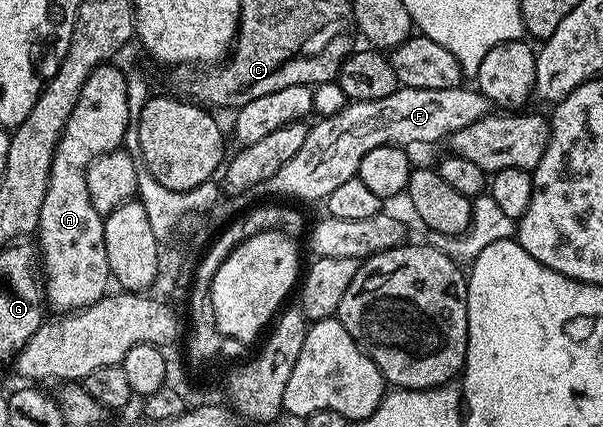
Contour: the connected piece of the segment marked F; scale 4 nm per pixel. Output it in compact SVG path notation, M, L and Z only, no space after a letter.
M466 85L449 89L400 86L389 97L381 97L377 101L348 102L338 113L320 118L319 124L308 130L305 145L301 145L301 149L297 149L297 153L293 153L293 157L289 157L289 161L285 161L285 165L281 165L281 169L266 180L265 187L275 194L272 196L287 201L325 201L337 185L358 176L361 157L365 157L369 149L446 140L456 131L484 118L492 107L478 89L471 88L470 91Z

